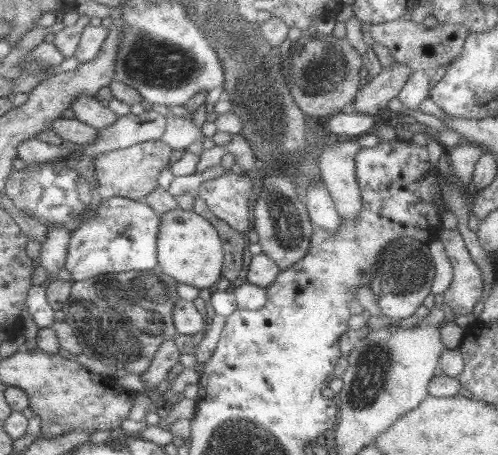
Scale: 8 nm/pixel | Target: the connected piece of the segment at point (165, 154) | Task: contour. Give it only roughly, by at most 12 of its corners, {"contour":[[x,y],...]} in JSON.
{"contour":[[144,141],[95,157],[98,184],[144,198],[159,187],[170,148]]}

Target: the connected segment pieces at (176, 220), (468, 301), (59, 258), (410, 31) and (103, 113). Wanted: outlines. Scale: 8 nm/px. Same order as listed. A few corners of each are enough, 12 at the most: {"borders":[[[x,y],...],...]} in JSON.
{"borders":[[[179,206],[159,215],[161,271],[207,294],[223,277],[216,227]],[[458,230],[439,240],[453,267],[445,302],[455,315],[470,314],[482,298],[480,266]],[[50,226],[39,264],[55,277],[67,268],[72,230]],[[404,17],[366,26],[413,71],[460,55],[464,24],[425,28]],[[92,95],[76,97],[78,120],[98,131],[119,116]]]}

